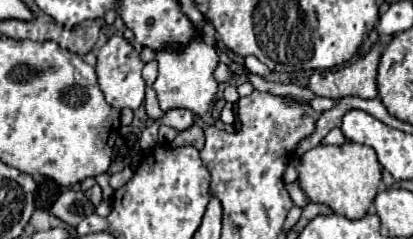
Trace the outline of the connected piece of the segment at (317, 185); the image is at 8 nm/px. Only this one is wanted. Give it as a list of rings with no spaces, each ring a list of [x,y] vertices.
[[[346,142],[344,146],[316,146],[300,156],[296,170],[298,184],[312,202],[326,204],[336,214],[346,218],[362,218],[368,212],[382,178],[376,152],[354,142]]]

